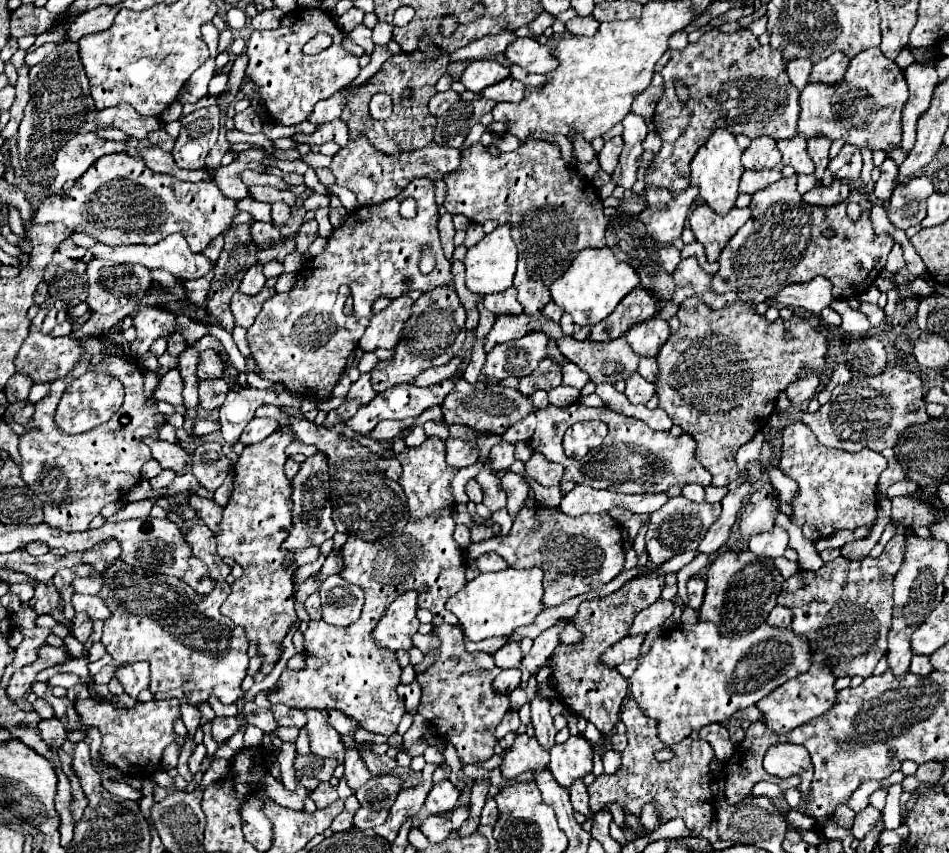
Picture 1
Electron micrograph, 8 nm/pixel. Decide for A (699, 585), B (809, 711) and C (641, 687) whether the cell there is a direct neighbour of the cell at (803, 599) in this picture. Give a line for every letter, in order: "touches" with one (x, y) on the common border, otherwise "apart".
A: apart
B: touches (828, 665)
C: touches (807, 638)

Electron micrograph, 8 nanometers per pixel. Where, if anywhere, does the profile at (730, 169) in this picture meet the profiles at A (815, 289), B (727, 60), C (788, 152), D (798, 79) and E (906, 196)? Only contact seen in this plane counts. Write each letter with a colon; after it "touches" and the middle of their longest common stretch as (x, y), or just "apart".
A: apart
B: touches (703, 144)
C: apart
D: apart
E: apart

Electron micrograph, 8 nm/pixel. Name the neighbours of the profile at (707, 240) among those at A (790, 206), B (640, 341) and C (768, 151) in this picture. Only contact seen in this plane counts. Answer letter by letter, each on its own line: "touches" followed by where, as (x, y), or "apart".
A: touches (735, 233)
B: apart
C: apart

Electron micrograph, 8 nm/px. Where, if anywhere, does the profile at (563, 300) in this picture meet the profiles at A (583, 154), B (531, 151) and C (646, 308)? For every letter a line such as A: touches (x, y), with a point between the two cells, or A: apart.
A: apart
B: touches (569, 266)
C: touches (616, 306)

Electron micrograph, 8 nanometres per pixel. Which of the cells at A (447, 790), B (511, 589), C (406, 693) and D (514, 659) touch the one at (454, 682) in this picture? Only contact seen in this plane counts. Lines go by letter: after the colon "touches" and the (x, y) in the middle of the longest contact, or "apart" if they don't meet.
A: apart
B: touches (462, 630)
C: touches (421, 694)
D: touches (495, 663)

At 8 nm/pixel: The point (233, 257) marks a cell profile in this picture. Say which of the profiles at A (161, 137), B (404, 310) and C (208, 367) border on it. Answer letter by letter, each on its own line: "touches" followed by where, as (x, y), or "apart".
A: apart
B: apart
C: apart

